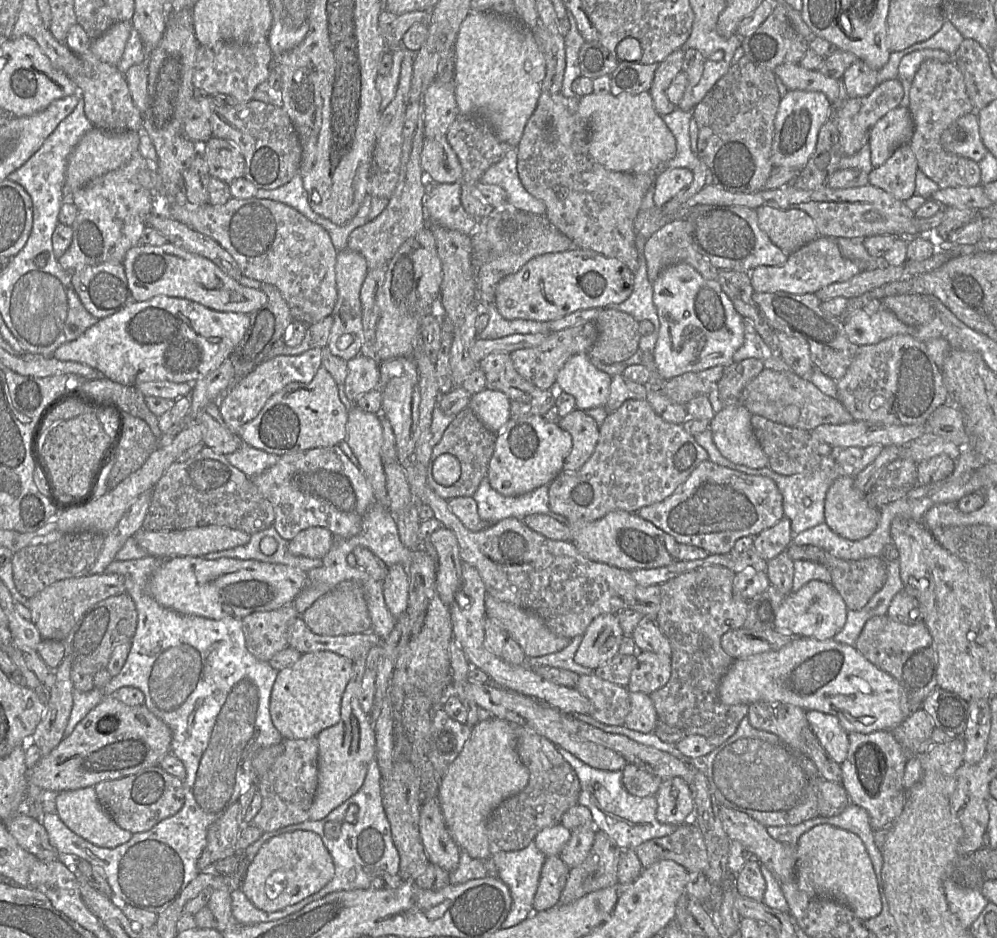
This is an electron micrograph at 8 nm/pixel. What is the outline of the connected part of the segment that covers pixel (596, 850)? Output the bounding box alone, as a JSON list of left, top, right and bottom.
[558,831,622,904]

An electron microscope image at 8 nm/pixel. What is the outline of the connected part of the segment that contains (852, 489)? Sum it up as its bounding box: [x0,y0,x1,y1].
[824,445,882,541]

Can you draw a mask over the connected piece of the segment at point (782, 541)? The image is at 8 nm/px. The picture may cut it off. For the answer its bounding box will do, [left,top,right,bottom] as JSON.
[752,517,792,561]

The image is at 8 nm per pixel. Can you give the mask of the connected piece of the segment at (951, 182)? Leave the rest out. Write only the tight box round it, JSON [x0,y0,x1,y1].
[908,58,981,189]

